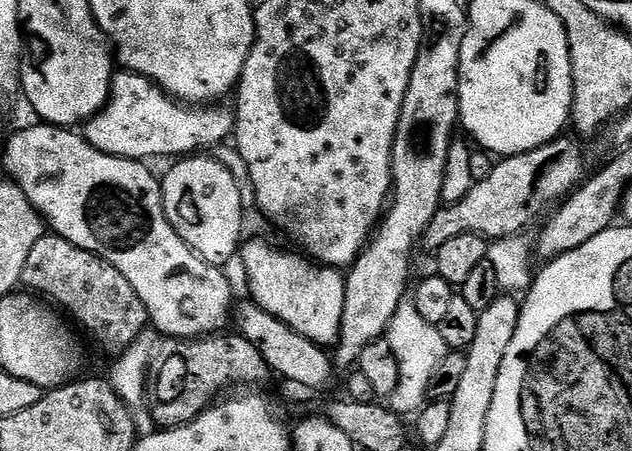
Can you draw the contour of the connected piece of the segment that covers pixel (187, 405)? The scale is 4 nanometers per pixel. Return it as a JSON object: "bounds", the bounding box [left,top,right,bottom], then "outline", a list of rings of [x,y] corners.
{"bounds":[148,333,272,429],"outline":[[[219,333],[201,339],[166,337],[161,342],[153,352],[148,376],[150,412],[159,428],[173,429],[190,423],[229,387],[254,389],[257,383],[272,379],[270,366],[260,357],[260,349],[240,334]]]}

